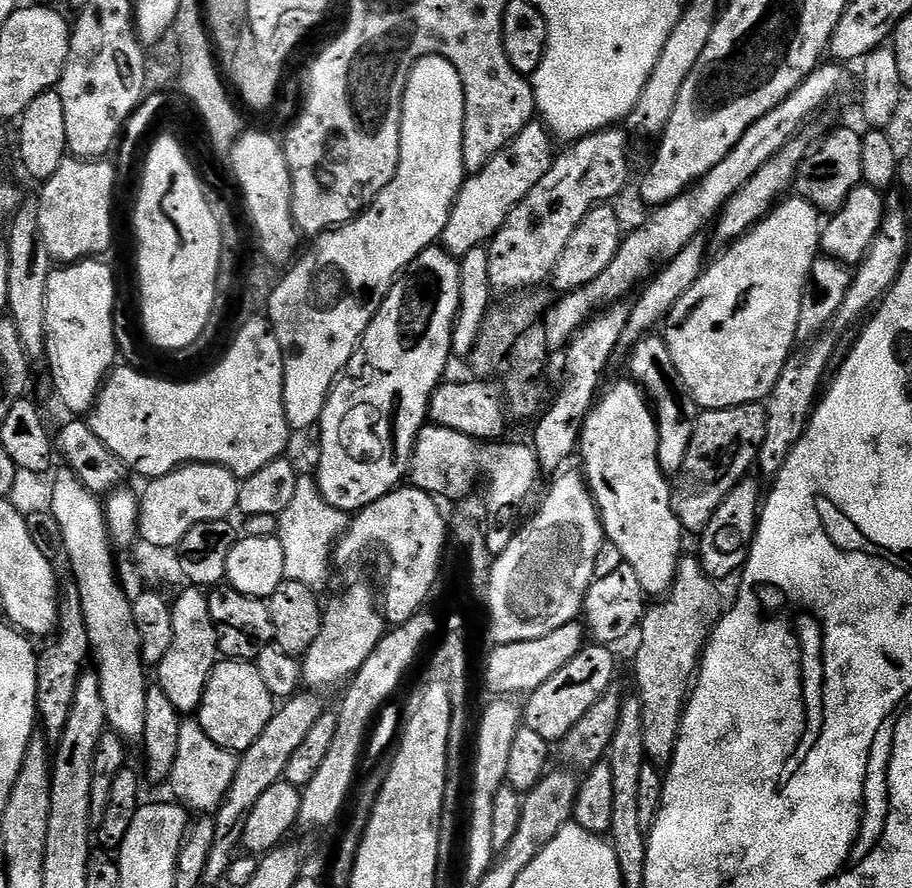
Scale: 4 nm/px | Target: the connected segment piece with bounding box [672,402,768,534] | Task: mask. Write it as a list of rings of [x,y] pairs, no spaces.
[[[760,402],[701,411],[694,426],[694,438],[690,438],[690,450],[686,450],[686,462],[675,473],[672,490],[672,505],[685,533],[703,532],[726,494],[751,473],[751,468],[753,471],[762,438],[766,438],[767,413],[767,407]]]

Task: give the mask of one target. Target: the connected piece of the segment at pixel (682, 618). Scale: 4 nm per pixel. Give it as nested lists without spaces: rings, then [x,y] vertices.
[[[681,555],[680,569],[676,571],[676,583],[668,591],[667,596],[647,609],[639,628],[642,630],[642,646],[634,661],[636,667],[636,684],[640,705],[642,706],[642,734],[646,741],[646,754],[648,763],[657,766],[671,764],[676,753],[676,743],[680,737],[680,723],[684,717],[684,706],[688,703],[688,697],[694,687],[694,681],[698,675],[700,657],[708,640],[712,637],[712,631],[716,629],[716,623],[720,621],[722,607],[720,608],[720,592],[717,581],[710,579],[699,559],[695,555]]]

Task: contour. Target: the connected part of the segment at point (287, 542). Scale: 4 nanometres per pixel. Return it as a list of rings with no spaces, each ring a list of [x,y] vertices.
[[[299,475],[293,499],[277,519],[276,537],[282,542],[285,555],[284,579],[310,586],[318,594],[323,593],[328,584],[335,546],[340,537],[346,533],[349,523],[349,513],[330,506],[321,498],[313,475]]]

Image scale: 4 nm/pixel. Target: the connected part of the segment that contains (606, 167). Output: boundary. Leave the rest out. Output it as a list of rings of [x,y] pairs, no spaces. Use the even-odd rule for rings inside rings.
[[[613,126],[603,132],[591,132],[581,140],[569,143],[564,153],[552,161],[552,168],[522,198],[520,205],[506,218],[506,222],[487,245],[488,269],[493,289],[504,292],[532,290],[551,277],[570,234],[578,230],[578,222],[586,218],[591,208],[612,199],[628,184],[627,131]]]

